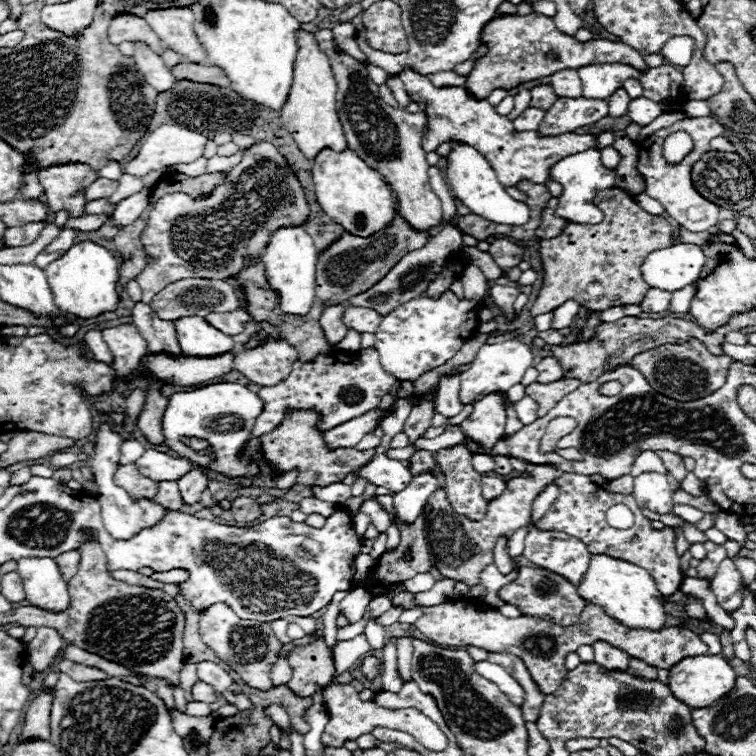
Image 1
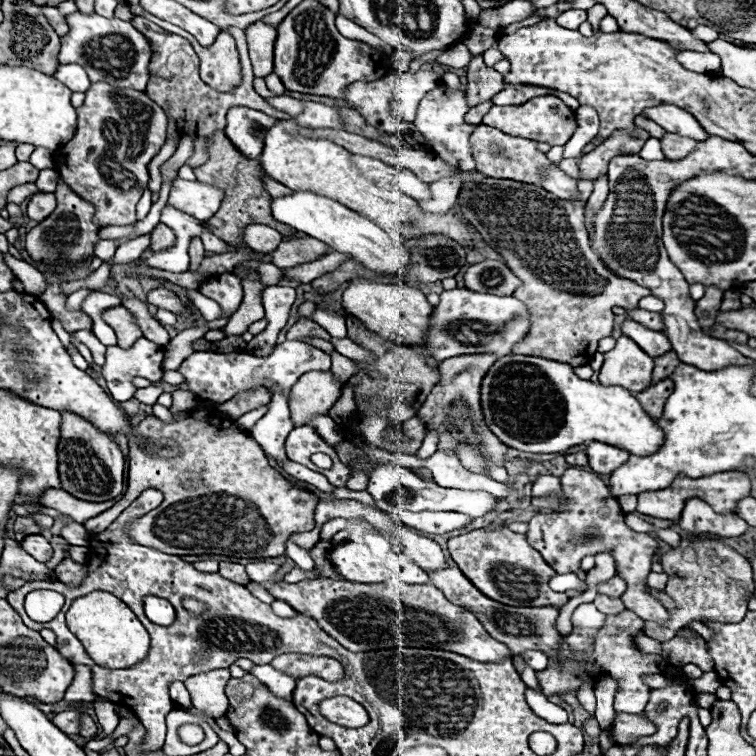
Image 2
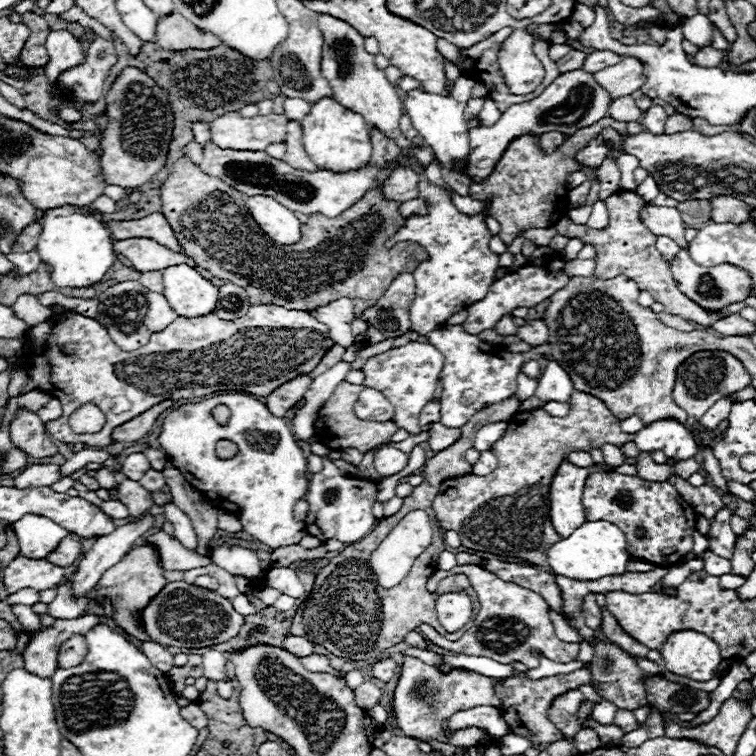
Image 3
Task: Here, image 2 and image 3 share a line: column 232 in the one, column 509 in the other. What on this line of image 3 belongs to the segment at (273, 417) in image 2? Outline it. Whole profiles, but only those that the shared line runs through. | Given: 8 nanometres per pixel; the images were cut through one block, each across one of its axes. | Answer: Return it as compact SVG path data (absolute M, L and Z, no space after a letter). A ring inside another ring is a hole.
M442 326L436 332L428 332L426 338L444 354L444 370L440 374L440 424L448 428L462 428L478 410L502 402L516 392L516 376L524 364L522 354L490 346L478 336L466 334L462 326Z

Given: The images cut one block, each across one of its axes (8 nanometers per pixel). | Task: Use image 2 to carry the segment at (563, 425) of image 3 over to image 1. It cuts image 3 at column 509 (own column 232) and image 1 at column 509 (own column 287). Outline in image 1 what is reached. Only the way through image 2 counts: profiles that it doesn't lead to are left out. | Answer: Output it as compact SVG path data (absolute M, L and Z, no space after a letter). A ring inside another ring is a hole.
M526 464L526 474L522 476L516 476L516 478L510 478L506 482L506 488L504 492L496 498L496 500L490 500L488 502L488 512L484 516L484 520L468 520L466 516L462 514L456 514L454 508L448 504L448 498L446 498L446 492L444 488L438 488L430 500L428 500L428 516L426 516L426 536L428 536L428 544L432 548L432 554L436 558L436 568L442 572L444 578L452 578L456 582L464 582L468 586L476 586L478 584L478 574L484 570L484 566L492 564L494 562L494 546L498 542L500 536L506 536L508 540L514 536L514 532L526 524L532 522L532 504L534 504L534 498L548 486L556 480L556 476L560 476L564 472L560 472L558 468L550 466L550 464Z

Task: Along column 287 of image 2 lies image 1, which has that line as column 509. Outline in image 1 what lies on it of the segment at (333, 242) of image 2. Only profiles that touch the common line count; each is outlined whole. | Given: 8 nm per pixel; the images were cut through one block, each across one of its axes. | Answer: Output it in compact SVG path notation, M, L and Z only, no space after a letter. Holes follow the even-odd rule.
M450 142L452 152L446 156L446 180L456 194L456 198L468 206L474 214L484 216L486 220L492 220L496 224L512 224L520 226L530 220L530 208L524 202L516 202L506 194L506 188L498 182L496 172L490 168L488 160L472 146Z

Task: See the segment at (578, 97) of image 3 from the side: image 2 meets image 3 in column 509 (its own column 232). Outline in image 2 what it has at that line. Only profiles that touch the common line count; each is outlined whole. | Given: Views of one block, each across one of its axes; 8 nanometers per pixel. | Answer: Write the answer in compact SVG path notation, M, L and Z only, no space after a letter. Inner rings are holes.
M238 106L226 114L224 134L228 140L248 158L258 158L264 146L266 130L272 128L276 120L260 110Z

